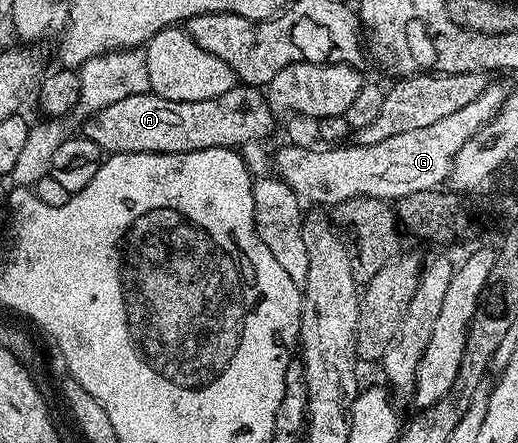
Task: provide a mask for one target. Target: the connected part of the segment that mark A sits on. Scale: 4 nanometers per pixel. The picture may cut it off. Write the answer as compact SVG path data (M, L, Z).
M237 86L226 90L226 94L218 94L218 98L205 98L202 102L174 102L149 90L121 99L104 110L98 110L83 121L82 135L94 142L94 146L98 146L101 153L113 156L135 152L197 152L211 148L240 150L243 149L243 144L266 139L272 132L272 119L274 113L268 105L267 95L256 86Z

